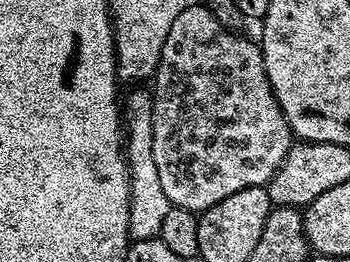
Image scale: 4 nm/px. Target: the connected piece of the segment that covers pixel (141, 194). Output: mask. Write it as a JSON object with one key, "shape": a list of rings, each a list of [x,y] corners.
{"shape":[[[133,87],[123,99],[123,118],[127,132],[125,152],[128,160],[130,181],[130,238],[144,241],[158,238],[162,221],[171,208],[170,201],[161,190],[161,179],[158,178],[157,163],[153,156],[153,105],[151,92],[145,87]]]}

